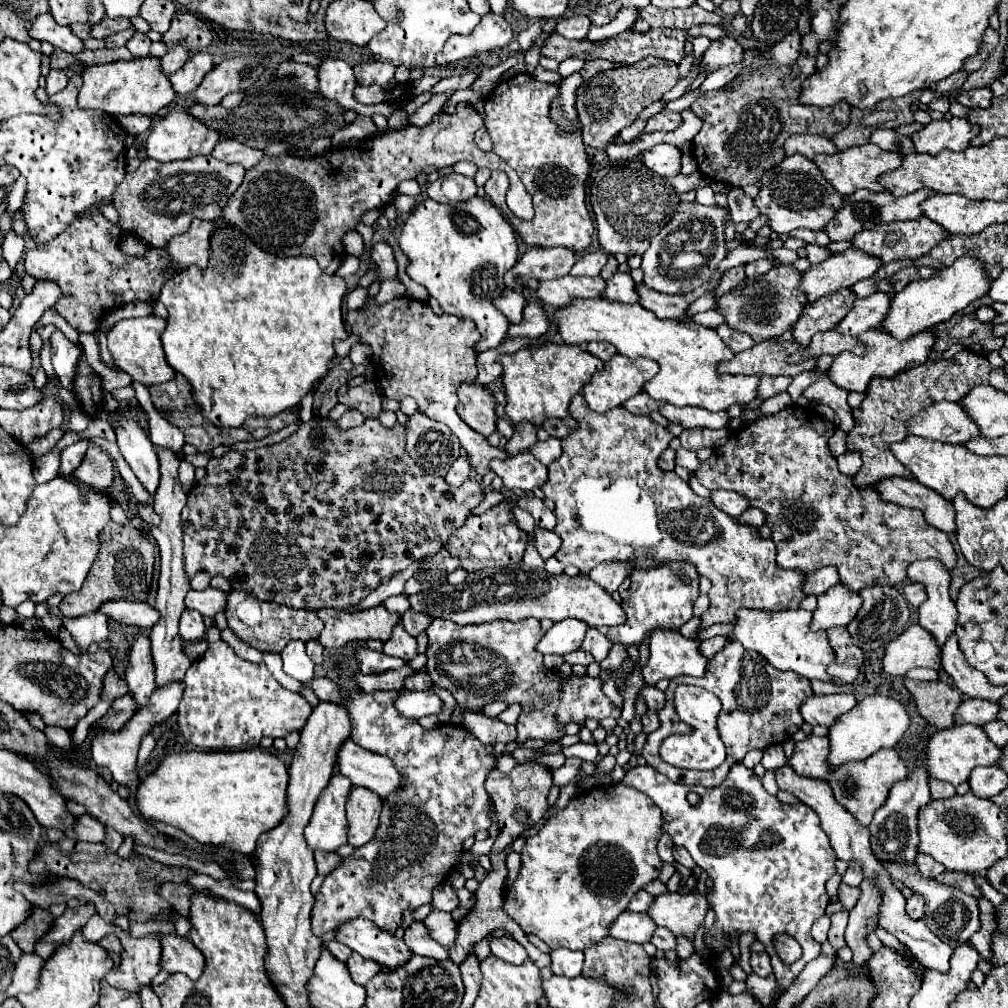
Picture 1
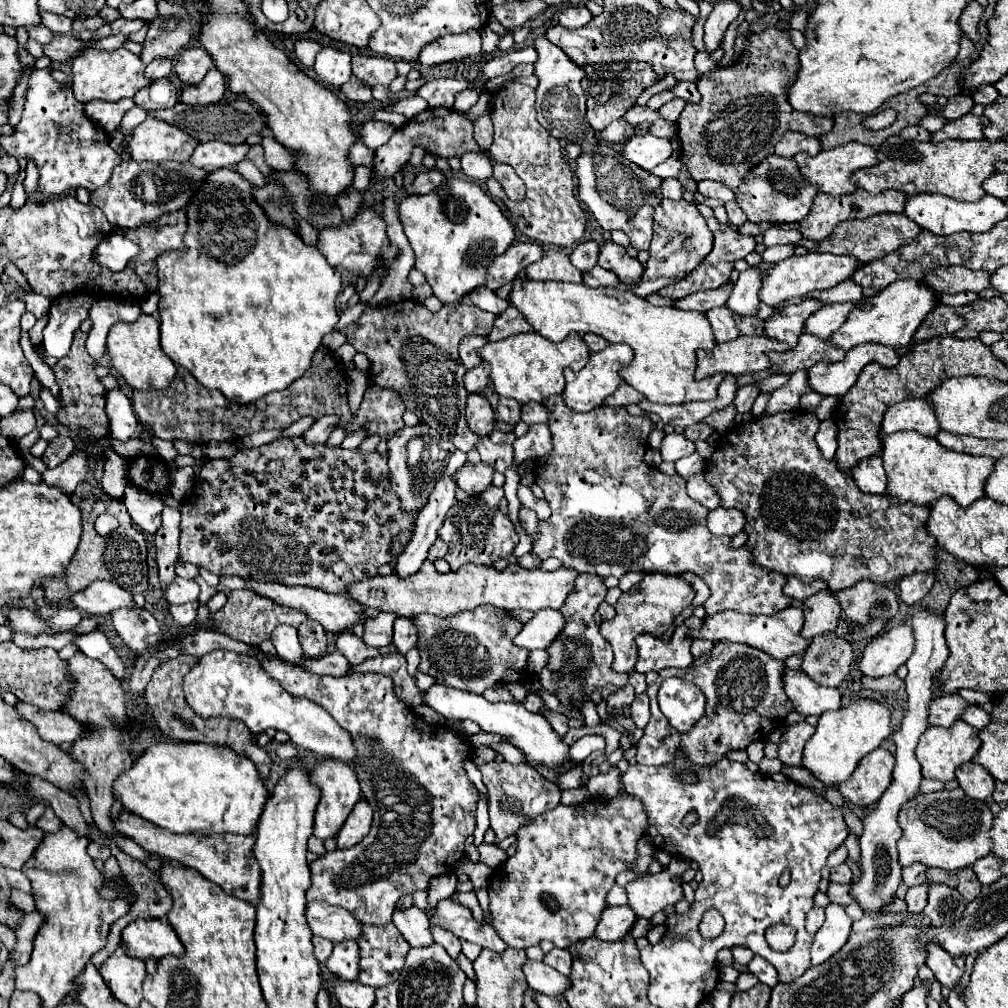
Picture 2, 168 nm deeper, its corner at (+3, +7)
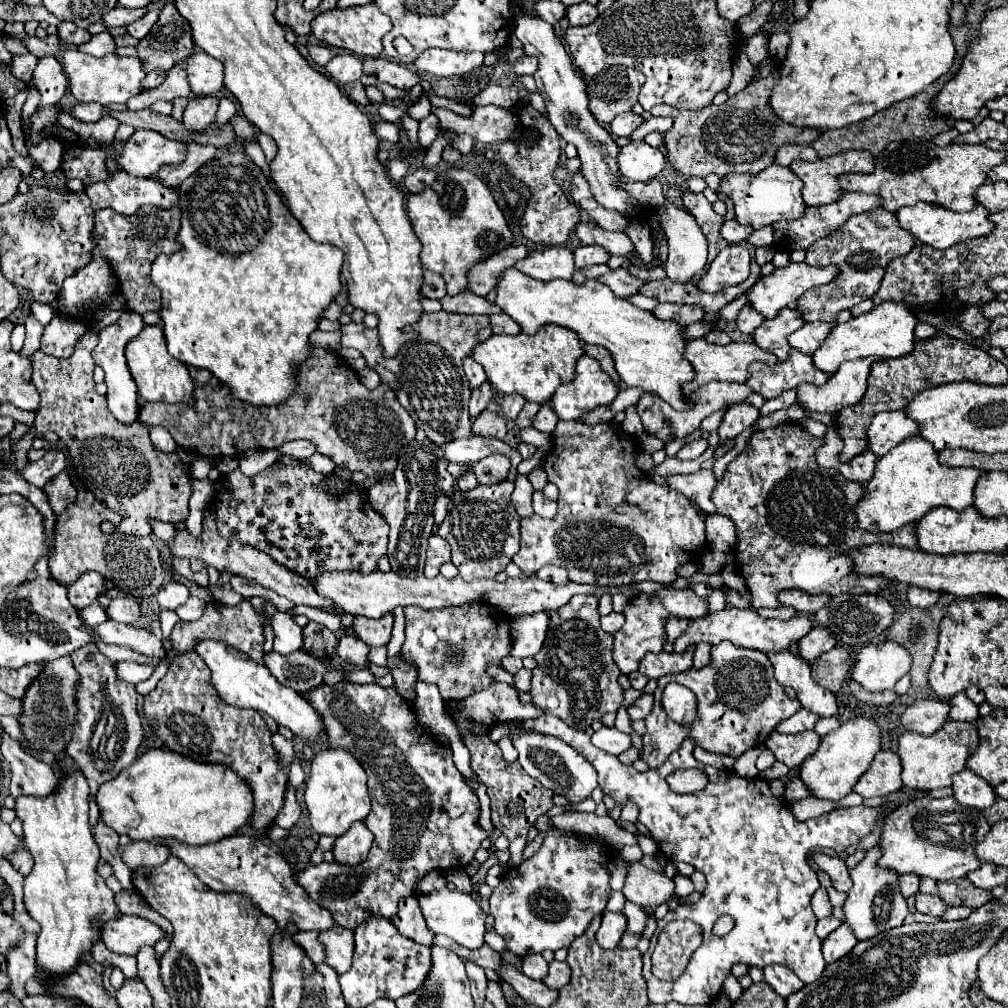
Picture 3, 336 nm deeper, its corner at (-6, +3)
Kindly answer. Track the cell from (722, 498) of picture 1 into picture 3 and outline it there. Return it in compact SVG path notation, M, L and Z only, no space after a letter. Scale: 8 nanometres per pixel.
M700 470L694 474L670 474L670 476L666 476L666 482L672 490L698 502L706 514L716 512L716 508L712 508L712 500L710 500L712 490L716 488L716 478L714 478L712 470Z

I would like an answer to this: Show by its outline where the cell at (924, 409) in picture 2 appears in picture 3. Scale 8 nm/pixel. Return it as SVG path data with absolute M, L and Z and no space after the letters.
M902 410L880 412L872 418L872 424L866 434L868 450L880 458L910 434L916 434L916 422L908 420L908 416L904 416Z

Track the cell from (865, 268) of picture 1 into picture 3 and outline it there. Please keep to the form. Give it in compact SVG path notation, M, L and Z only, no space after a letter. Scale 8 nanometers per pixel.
M800 262L800 264L788 264L784 268L778 268L774 270L772 274L768 276L762 276L746 294L748 298L748 304L760 312L764 318L772 318L776 316L776 312L780 312L784 306L788 306L790 302L798 300L798 296L802 296L806 290L814 288L814 286L820 286L820 284L828 284L830 280L834 280L836 276L836 266L826 266L826 268L812 268L808 266L806 262Z

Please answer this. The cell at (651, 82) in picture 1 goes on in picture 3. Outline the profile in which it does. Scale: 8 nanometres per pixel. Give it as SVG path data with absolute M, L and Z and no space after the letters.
M606 68L586 80L590 112L600 124L610 124L614 116L630 112L638 102L638 92L644 84L644 74L632 68Z

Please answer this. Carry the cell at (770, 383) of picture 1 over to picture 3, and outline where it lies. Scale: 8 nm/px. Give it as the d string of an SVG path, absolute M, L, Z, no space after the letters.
M734 404L732 408L728 408L728 412L726 412L726 416L718 428L720 440L736 438L746 428L750 428L758 416L760 416L760 412L756 408L752 408L750 404Z

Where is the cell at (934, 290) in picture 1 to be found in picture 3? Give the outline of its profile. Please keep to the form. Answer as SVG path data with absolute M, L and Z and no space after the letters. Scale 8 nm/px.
M880 304L874 306L872 312L854 316L846 324L836 324L832 332L826 336L822 346L812 354L812 364L814 368L834 374L842 362L846 360L858 360L858 358L868 358L868 356L878 356L884 360L890 358L902 358L912 352L914 348L914 328L916 328L916 318L904 304Z

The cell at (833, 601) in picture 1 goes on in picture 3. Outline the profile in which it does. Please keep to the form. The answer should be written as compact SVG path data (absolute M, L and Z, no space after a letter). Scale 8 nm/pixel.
M814 628L810 630L800 642L798 642L798 654L802 656L802 660L806 660L808 664L812 664L820 654L828 652L834 648L834 638L830 636L830 632L826 628Z

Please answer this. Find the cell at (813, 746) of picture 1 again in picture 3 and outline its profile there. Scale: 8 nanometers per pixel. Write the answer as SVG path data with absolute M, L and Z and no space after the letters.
M814 730L798 732L798 734L780 734L772 732L766 738L766 748L776 756L776 760L784 762L788 768L798 768L798 764L816 752L820 736Z

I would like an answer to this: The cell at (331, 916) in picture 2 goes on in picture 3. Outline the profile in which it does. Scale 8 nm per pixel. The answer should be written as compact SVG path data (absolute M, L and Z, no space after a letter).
M238 834L204 846L188 846L180 844L178 840L164 840L164 842L168 850L174 856L178 856L208 888L216 892L240 892L248 896L254 904L258 904L258 908L264 914L276 920L280 930L284 930L288 924L294 924L296 930L300 932L306 930L322 932L324 928L330 928L334 924L332 914L320 908L304 892L304 888L300 888L300 884L292 880L292 870L288 862L256 836Z

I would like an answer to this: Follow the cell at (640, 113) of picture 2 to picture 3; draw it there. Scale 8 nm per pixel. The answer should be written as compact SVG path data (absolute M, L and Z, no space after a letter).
M624 112L610 122L610 132L616 136L630 136L642 122L644 120L640 120L640 116L636 116L634 112Z

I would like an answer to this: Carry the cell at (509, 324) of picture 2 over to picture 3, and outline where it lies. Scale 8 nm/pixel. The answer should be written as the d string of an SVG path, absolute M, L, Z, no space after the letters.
M496 314L496 316L490 316L490 326L494 330L494 334L518 334L522 332L520 326L516 322L512 322L508 316L504 314Z

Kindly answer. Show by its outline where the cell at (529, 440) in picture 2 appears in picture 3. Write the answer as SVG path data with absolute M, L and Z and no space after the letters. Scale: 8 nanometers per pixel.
M544 404L544 406L538 410L532 426L534 426L536 430L540 430L540 432L552 434L554 428L556 428L556 422L558 422L558 416L552 412L552 408L550 408L548 404Z

